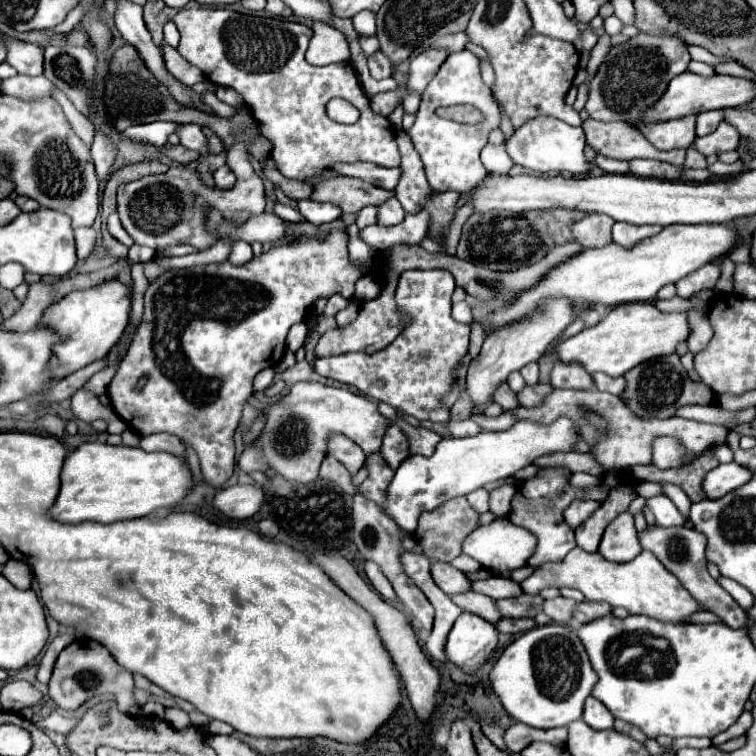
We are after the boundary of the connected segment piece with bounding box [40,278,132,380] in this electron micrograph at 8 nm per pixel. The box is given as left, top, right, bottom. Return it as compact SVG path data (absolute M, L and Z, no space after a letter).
M108 278L92 288L84 288L64 296L60 302L52 304L40 324L52 326L58 334L62 334L64 342L54 346L54 358L50 368L54 370L54 378L66 378L68 374L84 368L86 364L104 358L112 346L120 340L122 332L128 326L130 306L132 306L132 286L126 286L120 280Z

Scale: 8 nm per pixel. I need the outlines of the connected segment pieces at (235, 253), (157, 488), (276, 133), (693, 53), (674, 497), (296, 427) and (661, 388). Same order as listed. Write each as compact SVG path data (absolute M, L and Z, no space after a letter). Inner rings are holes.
M242 240L234 242L232 254L230 254L230 262L232 262L232 264L244 264L244 262L248 262L252 256L254 256L254 254L252 254L250 244L246 244L246 242L242 242Z
M86 442L72 450L62 468L60 494L50 508L50 516L60 522L118 522L148 516L152 512L170 508L184 500L192 490L192 474L180 456L168 452L144 452L124 444L110 446L100 442Z
M224 8L180 10L174 16L174 24L182 36L178 52L200 68L210 82L242 94L244 104L260 124L260 134L272 142L272 160L286 178L314 178L336 162L372 162L384 168L400 166L392 124L386 116L372 112L352 64L312 66L306 62L304 54L312 28ZM332 98L352 102L360 110L360 122L352 126L332 122L326 114L326 104Z
M689 45L688 52L692 60L704 62L711 66L715 66L716 64L719 64L720 62L735 61L732 58L714 56L713 54L708 52L706 49L699 46L695 46L695 45Z
M660 484L662 486L662 492L676 504L676 508L688 518L688 512L690 512L690 498L678 488L678 486L672 486L672 484Z
M296 382L288 394L280 396L272 406L270 410L266 412L266 426L262 432L266 432L266 438L264 436L258 436L256 442L252 442L242 454L240 454L240 468L244 472L276 472L280 476L284 476L286 480L290 482L302 482L302 484L310 484L318 478L318 460L322 464L324 456L326 456L326 448L328 448L328 438L332 434L344 434L348 436L350 440L354 440L366 454L372 454L372 452L378 452L380 450L380 444L382 444L382 436L386 432L386 418L378 414L376 410L376 402L374 400L368 400L360 394L354 394L346 388L334 388L334 386L324 386L320 382Z
M674 354L670 358L658 358L654 362L644 362L642 366L636 366L626 372L626 390L622 394L626 406L642 416L642 418L670 418L678 410L678 406L686 404L700 404L710 406L714 404L714 392L704 384L694 384L684 366L680 364L680 356Z

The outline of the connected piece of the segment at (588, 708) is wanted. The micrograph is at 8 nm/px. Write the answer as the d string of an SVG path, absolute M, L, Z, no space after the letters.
M588 696L584 706L584 722L594 730L608 730L614 724L614 716L602 702L598 702L594 696Z

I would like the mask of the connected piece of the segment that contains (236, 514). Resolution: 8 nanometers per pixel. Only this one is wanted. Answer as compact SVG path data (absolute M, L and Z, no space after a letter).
M248 484L248 486L230 486L216 494L214 508L218 508L228 518L246 520L254 516L264 502L264 490L260 486Z

